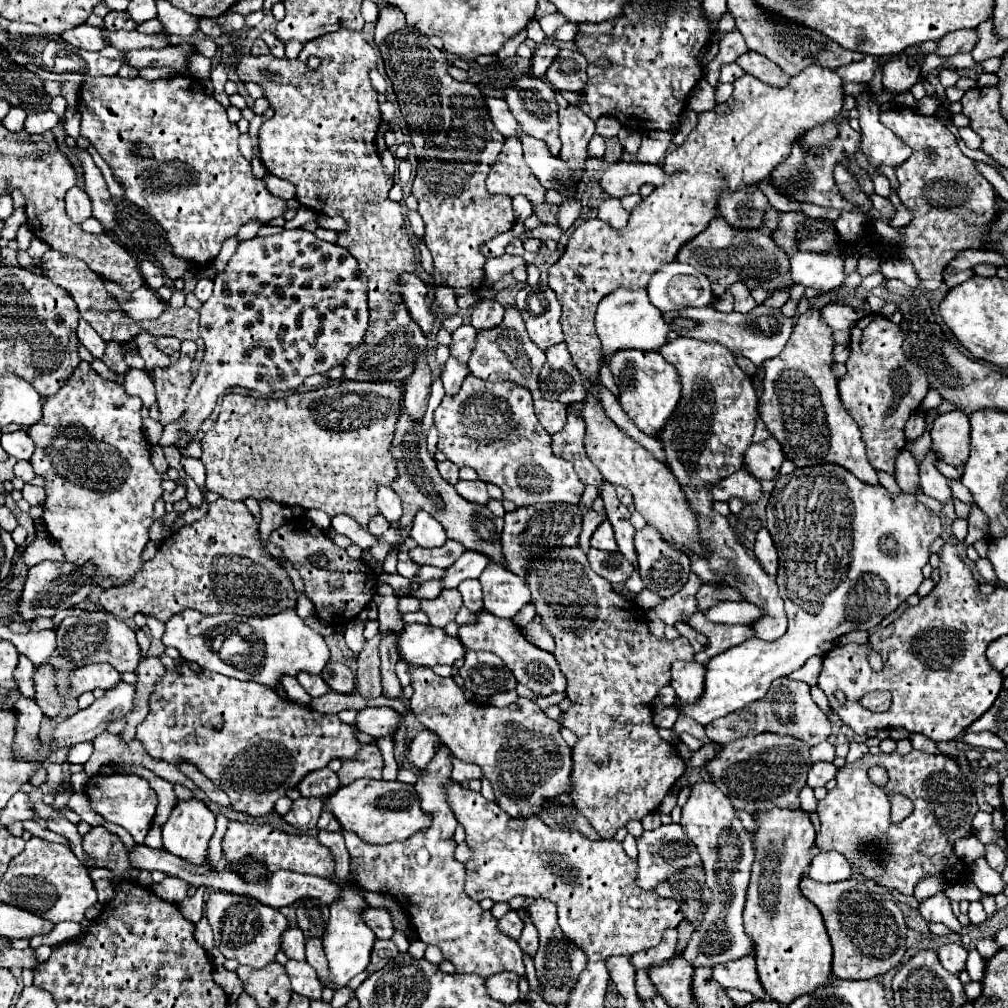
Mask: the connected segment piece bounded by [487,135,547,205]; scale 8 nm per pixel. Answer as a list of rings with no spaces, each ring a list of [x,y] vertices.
[[[516,135],[507,137],[499,159],[491,165],[487,177],[489,193],[505,193],[509,197],[525,195],[533,205],[545,201],[547,189],[541,185],[527,166],[522,144]]]

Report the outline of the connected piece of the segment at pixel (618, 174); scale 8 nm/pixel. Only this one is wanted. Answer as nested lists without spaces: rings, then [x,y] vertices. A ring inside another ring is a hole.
[[[621,161],[611,165],[601,175],[601,187],[611,197],[623,197],[631,193],[639,193],[639,187],[643,183],[663,183],[671,177],[667,171],[663,171],[657,163],[639,163],[639,161]]]

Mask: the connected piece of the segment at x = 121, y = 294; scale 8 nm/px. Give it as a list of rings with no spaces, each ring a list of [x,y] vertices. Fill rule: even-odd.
[[[107,281],[105,285],[107,285],[107,291],[121,301],[123,311],[125,311],[129,317],[137,319],[137,321],[157,319],[157,317],[169,307],[169,303],[161,301],[161,299],[157,297],[157,293],[151,291],[149,287],[141,287],[141,289],[133,291],[133,293],[127,293],[127,291],[123,291],[121,287],[117,287],[117,285],[111,283],[111,281]]]

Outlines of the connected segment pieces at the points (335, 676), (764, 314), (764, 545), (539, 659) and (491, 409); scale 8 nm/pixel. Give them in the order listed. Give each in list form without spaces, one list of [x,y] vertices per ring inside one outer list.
[[[327,663],[321,677],[337,693],[353,693],[355,691],[355,675],[343,663]]]
[[[757,305],[751,313],[735,313],[735,311],[721,313],[713,307],[687,307],[681,311],[663,313],[663,317],[669,323],[669,327],[681,337],[693,337],[699,341],[715,341],[727,347],[733,355],[743,355],[751,359],[756,366],[754,382],[763,382],[764,378],[759,375],[761,363],[783,351],[787,339],[791,337],[793,325],[795,325],[789,317],[783,317],[781,311],[769,309],[765,305]]]
[[[765,527],[757,533],[757,541],[755,541],[755,549],[753,551],[755,551],[755,557],[761,561],[763,569],[769,575],[775,575],[777,573],[777,551],[775,551],[771,535],[767,533]]]
[[[481,609],[479,613],[475,613],[475,623],[467,623],[459,627],[459,637],[463,641],[463,645],[471,651],[491,651],[495,655],[499,655],[507,667],[511,669],[511,673],[515,675],[515,679],[529,687],[535,695],[553,695],[553,693],[561,693],[567,687],[567,679],[563,677],[555,657],[539,647],[535,647],[533,643],[529,643],[523,635],[523,631],[511,621],[511,619],[501,619],[495,617],[493,613],[487,613],[487,609]]]
[[[467,375],[457,395],[443,397],[441,405],[435,411],[435,425],[439,429],[437,447],[445,453],[447,459],[453,461],[457,467],[473,467],[481,481],[499,485],[503,497],[513,501],[517,507],[535,505],[535,503],[577,505],[581,501],[585,485],[579,481],[569,461],[553,455],[551,435],[537,421],[537,415],[533,411],[533,397],[529,389],[523,389],[521,385],[513,385],[511,381],[489,383],[475,375]]]

